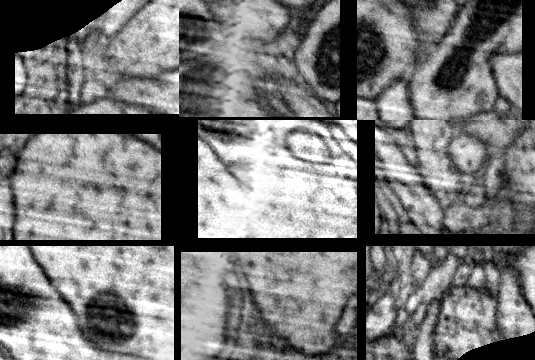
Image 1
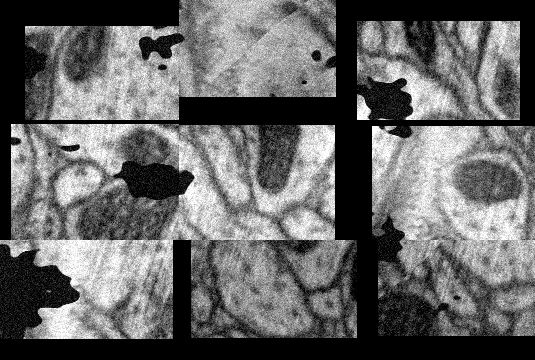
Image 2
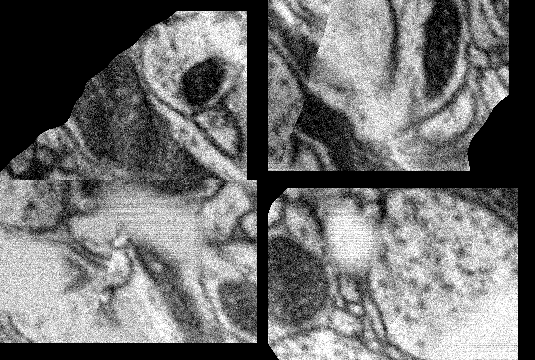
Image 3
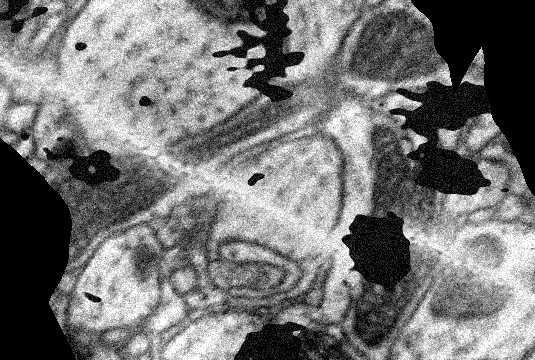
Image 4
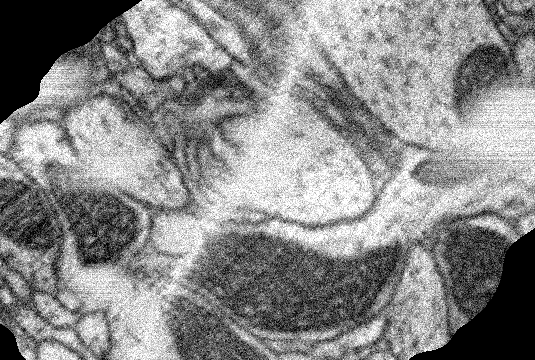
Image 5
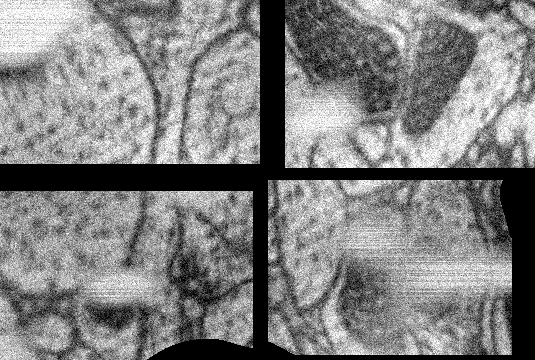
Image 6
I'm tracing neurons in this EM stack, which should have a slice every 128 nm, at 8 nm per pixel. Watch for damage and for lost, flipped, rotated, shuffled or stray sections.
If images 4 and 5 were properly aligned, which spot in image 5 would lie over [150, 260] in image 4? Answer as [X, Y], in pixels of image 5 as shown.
[203, 66]

